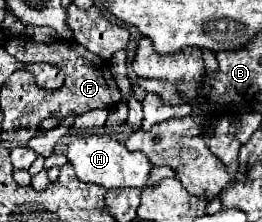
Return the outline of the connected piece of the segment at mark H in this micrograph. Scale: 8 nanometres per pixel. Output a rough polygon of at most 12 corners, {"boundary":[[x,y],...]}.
{"boundary":[[108,135],[68,145],[78,179],[106,189],[148,183],[150,161]]}

